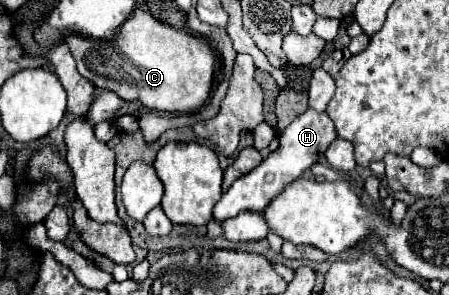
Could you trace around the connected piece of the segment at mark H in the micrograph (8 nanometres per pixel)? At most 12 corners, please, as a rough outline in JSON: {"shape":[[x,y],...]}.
{"shape":[[300,113],[280,147],[214,207],[224,221],[262,211],[324,161],[336,139],[328,113]]}

